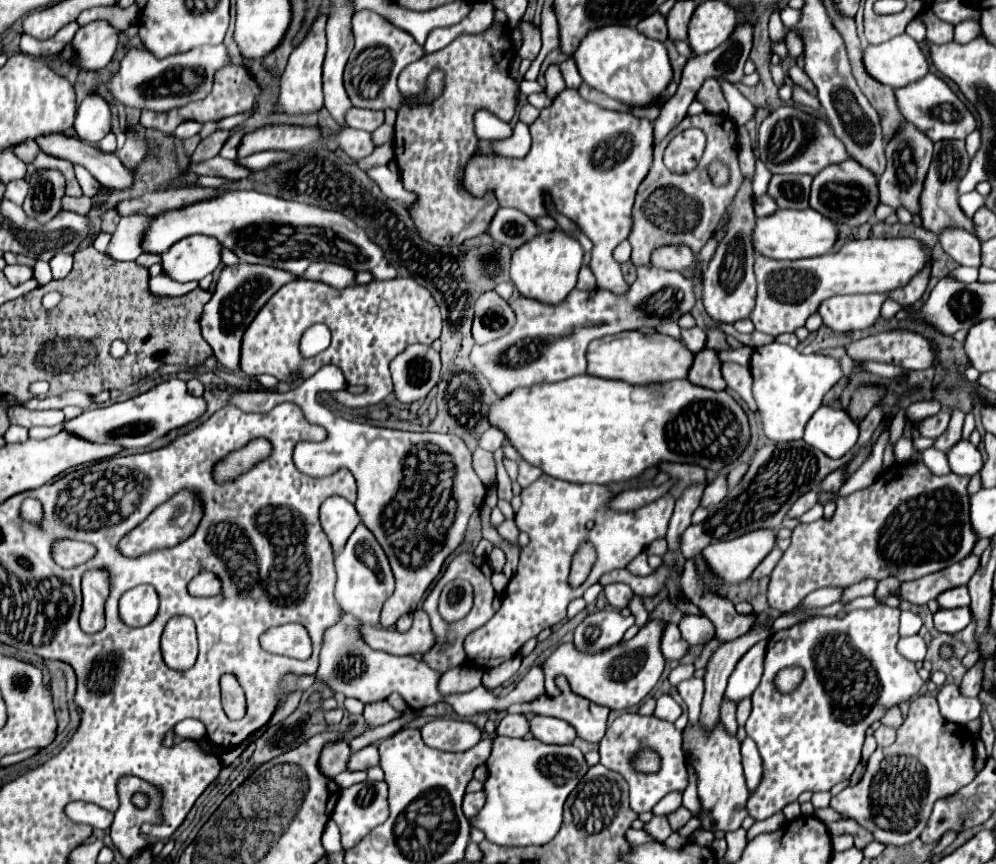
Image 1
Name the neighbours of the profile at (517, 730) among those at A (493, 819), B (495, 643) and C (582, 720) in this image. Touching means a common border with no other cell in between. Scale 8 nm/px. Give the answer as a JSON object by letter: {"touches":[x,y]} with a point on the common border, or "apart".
{"A":{"touches":[508,736]},"B":"apart","C":{"touches":[519,713]}}

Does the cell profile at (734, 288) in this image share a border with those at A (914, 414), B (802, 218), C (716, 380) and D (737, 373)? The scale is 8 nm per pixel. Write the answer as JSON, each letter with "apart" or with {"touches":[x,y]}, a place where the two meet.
{"A":"apart","B":{"touches":[752,238]},"C":"apart","D":"apart"}

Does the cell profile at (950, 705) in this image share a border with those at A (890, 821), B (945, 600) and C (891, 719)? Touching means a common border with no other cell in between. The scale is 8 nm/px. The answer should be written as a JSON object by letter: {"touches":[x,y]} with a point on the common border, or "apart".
{"A":{"touches":[942,716]},"B":"apart","C":"apart"}

